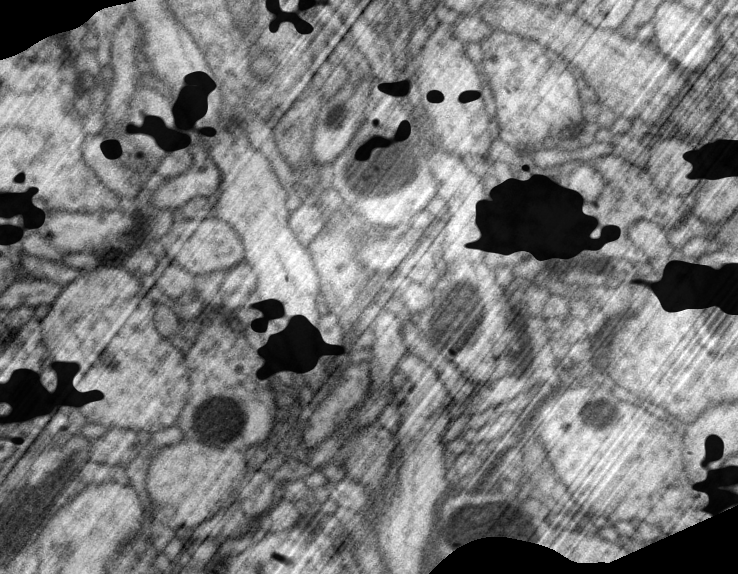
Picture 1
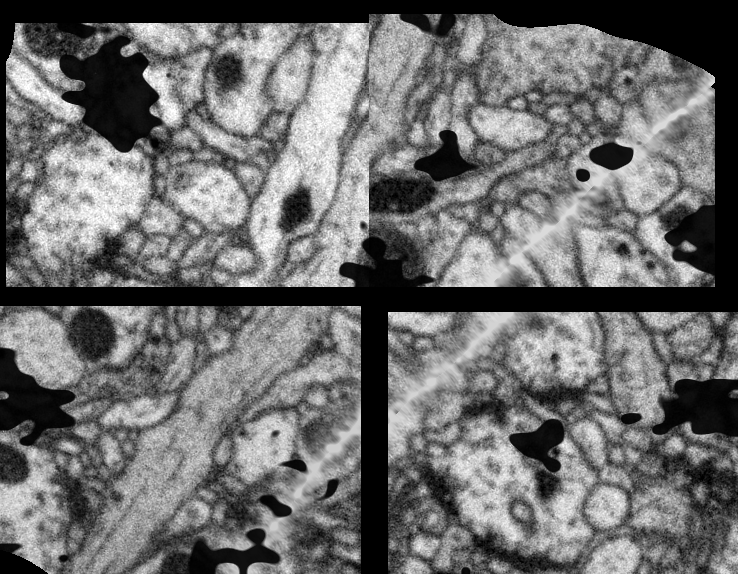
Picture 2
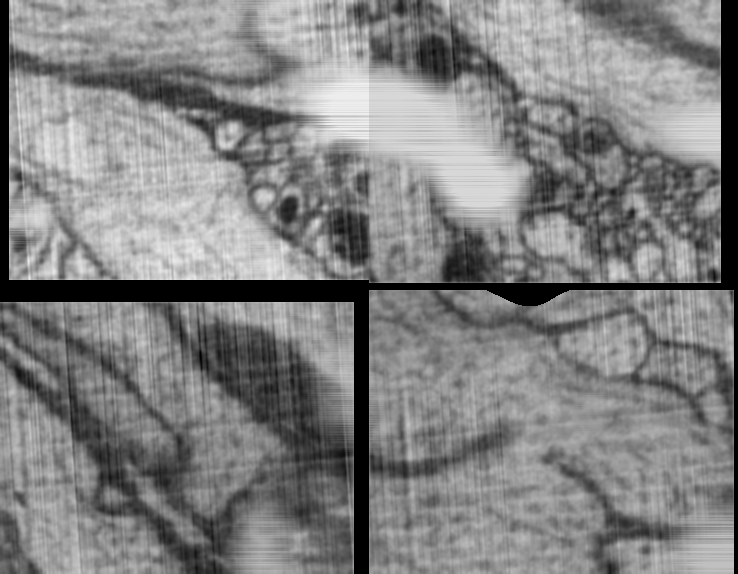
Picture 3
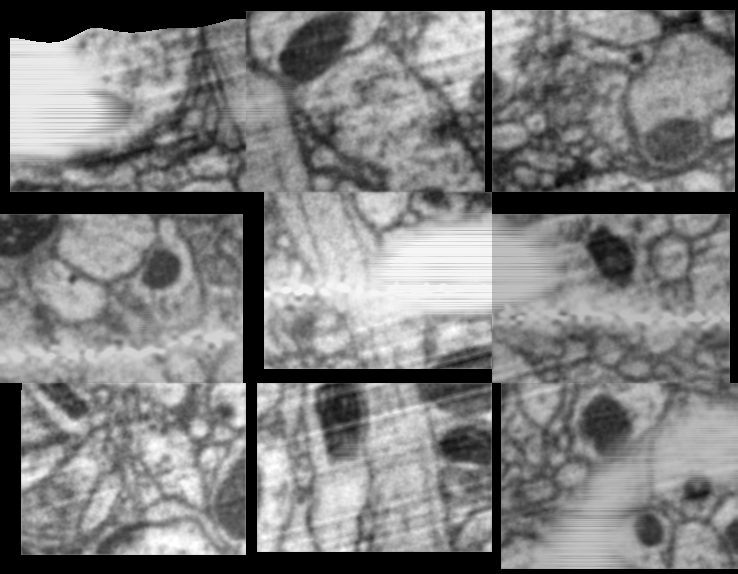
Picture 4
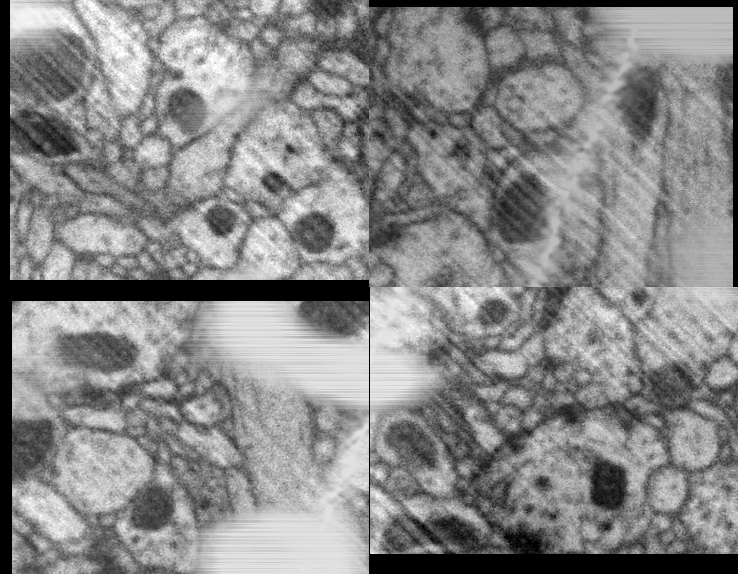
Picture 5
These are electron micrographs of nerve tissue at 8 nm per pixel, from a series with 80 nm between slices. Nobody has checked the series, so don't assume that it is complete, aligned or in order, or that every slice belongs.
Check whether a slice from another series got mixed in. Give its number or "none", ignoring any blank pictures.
3

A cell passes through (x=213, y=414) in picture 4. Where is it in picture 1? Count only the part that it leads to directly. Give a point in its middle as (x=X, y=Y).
(x=205, y=244)

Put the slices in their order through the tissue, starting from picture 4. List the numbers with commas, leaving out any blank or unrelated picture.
4, 5, 2, 1

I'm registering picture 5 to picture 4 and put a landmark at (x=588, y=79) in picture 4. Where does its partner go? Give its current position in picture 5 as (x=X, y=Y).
(x=591, y=315)

